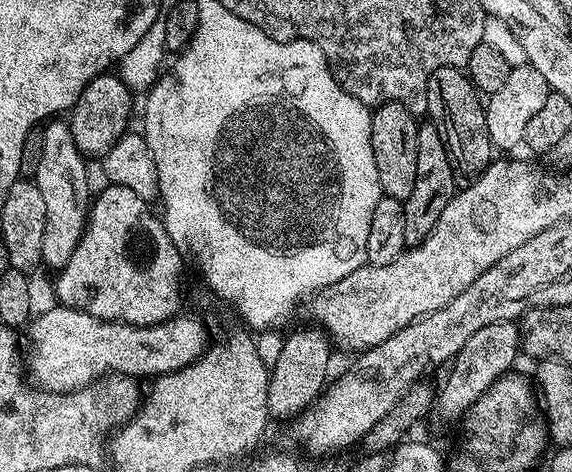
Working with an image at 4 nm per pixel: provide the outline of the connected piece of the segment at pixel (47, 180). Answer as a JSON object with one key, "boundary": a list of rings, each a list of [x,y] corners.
{"boundary":[[[50,121],[44,131],[43,158],[35,177],[39,192],[43,192],[43,205],[47,207],[41,260],[46,267],[49,265],[53,272],[59,272],[65,267],[67,260],[71,260],[79,240],[85,235],[85,225],[91,211],[89,174],[85,171],[86,159],[75,144],[75,136],[71,136],[68,121]]]}

